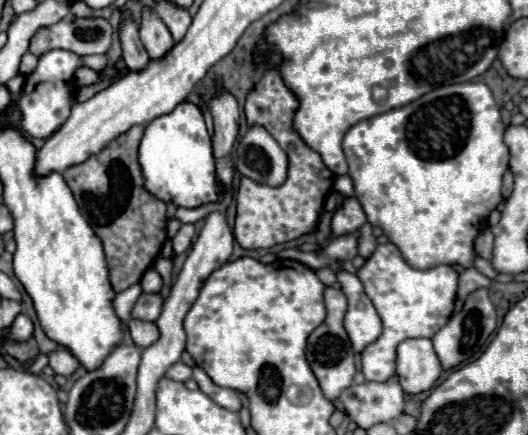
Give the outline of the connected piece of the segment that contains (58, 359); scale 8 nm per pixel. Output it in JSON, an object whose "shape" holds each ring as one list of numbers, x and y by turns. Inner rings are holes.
{"shape":[[56,350,50,354,50,366,60,376,70,376,80,368,78,358,68,350]]}

